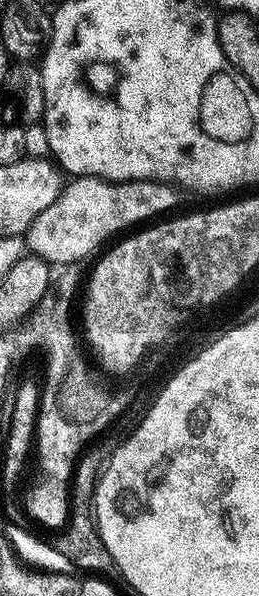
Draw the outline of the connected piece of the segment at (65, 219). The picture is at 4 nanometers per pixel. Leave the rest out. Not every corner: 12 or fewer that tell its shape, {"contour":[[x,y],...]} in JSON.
{"contour":[[72,178],[25,232],[52,265],[174,212],[158,179]]}

